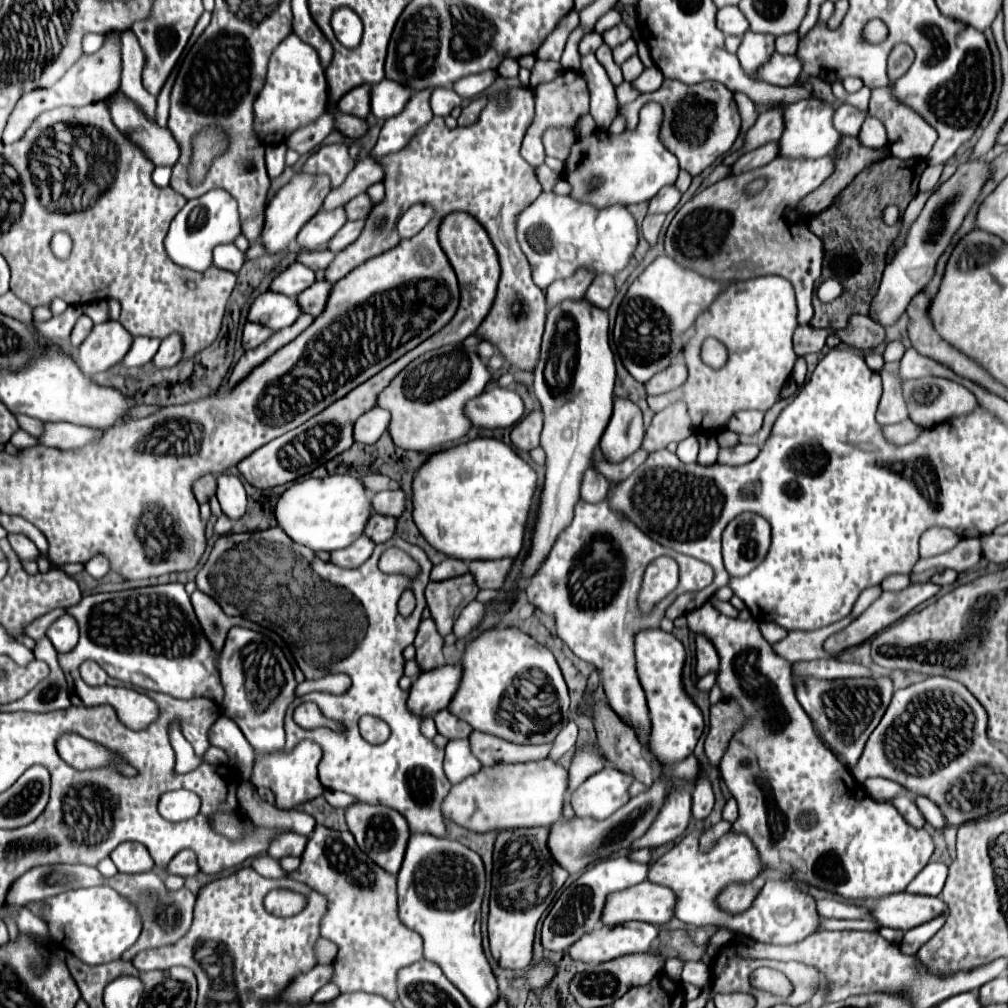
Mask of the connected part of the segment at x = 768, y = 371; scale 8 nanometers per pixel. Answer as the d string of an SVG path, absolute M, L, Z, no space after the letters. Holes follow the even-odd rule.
M765 275L765 277L755 277L755 279L747 279L747 281L737 281L737 283L729 283L725 287L725 293L721 293L721 297L717 297L717 301L713 301L713 305L709 305L709 309L705 309L705 313L701 313L701 317L697 317L697 325L695 325L695 333L693 337L685 343L683 349L683 357L689 369L689 377L685 381L685 385L663 393L663 395L649 395L647 403L653 411L659 411L663 407L667 407L673 401L685 401L689 407L689 415L693 419L695 429L699 431L721 431L727 427L727 421L741 409L757 409L757 411L767 411L779 397L779 391L783 387L783 383L789 379L793 365L795 365L795 351L793 351L793 331L797 327L797 305L795 305L795 291L793 285L777 275ZM707 337L715 337L721 343L725 343L725 347L729 349L729 361L723 369L711 369L707 365L701 363L699 351L701 351L701 343Z

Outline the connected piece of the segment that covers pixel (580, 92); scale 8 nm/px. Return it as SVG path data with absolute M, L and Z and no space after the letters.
M565 71L561 73L557 79L549 81L549 83L541 83L535 89L531 89L535 95L535 119L531 123L531 127L525 133L523 145L521 145L521 157L537 167L543 163L545 159L545 151L543 151L543 133L547 127L575 127L577 121L589 113L589 91L587 91L587 83L585 79L575 73L575 71Z

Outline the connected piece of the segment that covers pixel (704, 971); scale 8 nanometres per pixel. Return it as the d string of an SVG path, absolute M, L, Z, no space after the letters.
M687 961L685 967L683 967L681 979L703 989L705 985L709 985L709 979L711 979L711 977L709 977L709 967L703 965L701 961Z

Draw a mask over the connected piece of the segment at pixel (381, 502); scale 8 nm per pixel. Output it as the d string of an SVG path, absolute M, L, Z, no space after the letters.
M397 489L397 491L381 491L381 493L373 495L371 505L373 505L375 513L399 517L403 513L403 507L405 507L405 495L403 495L401 489Z

